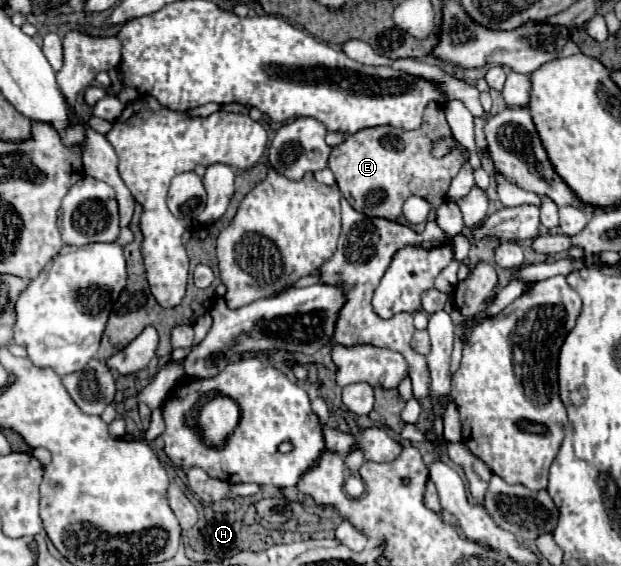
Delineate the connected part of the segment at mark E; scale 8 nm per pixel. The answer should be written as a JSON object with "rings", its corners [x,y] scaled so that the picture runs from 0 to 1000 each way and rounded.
{"rings":[[[689,186],[680,224],[667,231],[615,221],[560,239],[548,256],[535,263],[528,295],[538,306],[554,352],[560,352],[560,359],[573,373],[583,373],[593,383],[618,383],[638,394],[657,394],[647,380],[651,352],[657,352],[660,345],[686,352],[696,362],[696,376],[689,376],[689,387],[683,394],[663,398],[663,405],[676,408],[686,401],[689,390],[699,390],[699,373],[718,355],[725,320],[734,313],[744,292],[744,277],[734,267],[721,270],[712,281],[692,274],[699,239],[725,239],[725,224],[709,186]]]}

